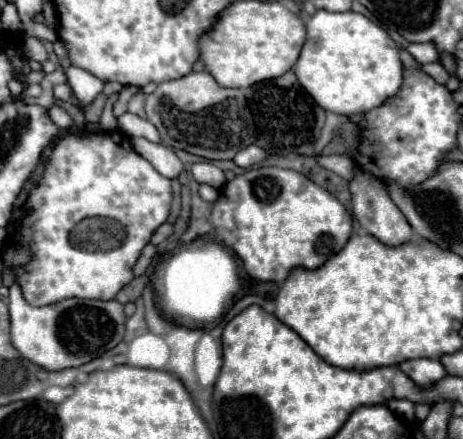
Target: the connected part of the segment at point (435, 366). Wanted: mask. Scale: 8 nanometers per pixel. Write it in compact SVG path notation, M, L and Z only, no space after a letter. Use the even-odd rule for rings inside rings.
M415 358L415 360L405 360L399 364L399 368L419 384L419 388L427 388L427 384L437 384L447 376L447 370L439 360L433 358Z

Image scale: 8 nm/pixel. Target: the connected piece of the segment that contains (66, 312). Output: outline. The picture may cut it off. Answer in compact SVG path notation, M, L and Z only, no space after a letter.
M19 284L9 288L11 340L13 346L33 364L45 370L65 370L81 366L115 348L125 336L125 312L117 300L81 300L67 298L47 306L31 306L23 300Z

